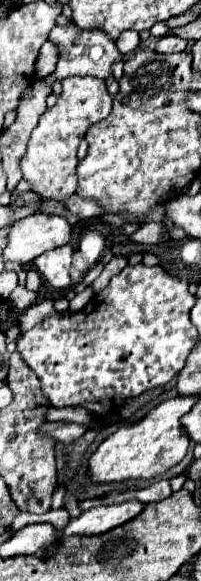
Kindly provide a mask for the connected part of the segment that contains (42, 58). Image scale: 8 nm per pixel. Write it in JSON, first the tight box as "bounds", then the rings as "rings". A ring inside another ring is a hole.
{"bounds":[37,40,59,78],"rings":[[[47,40],[43,46],[41,46],[41,52],[39,52],[39,58],[37,58],[37,76],[43,78],[47,74],[51,74],[55,70],[55,64],[59,60],[59,52],[55,52],[55,48],[51,46],[51,42]]]}

